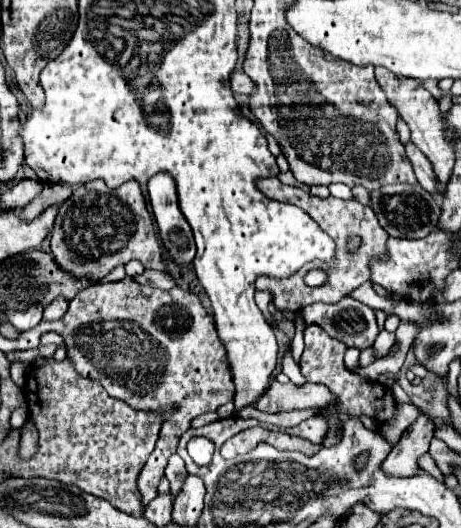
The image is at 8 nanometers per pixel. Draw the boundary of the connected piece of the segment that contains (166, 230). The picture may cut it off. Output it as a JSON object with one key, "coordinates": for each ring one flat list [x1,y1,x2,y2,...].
{"coordinates":[[158,172,148,182,150,204,160,228,160,238,168,248,174,262,180,266,188,266,194,260,196,244,186,222,180,206,178,206,178,192,176,182,168,172]]}

